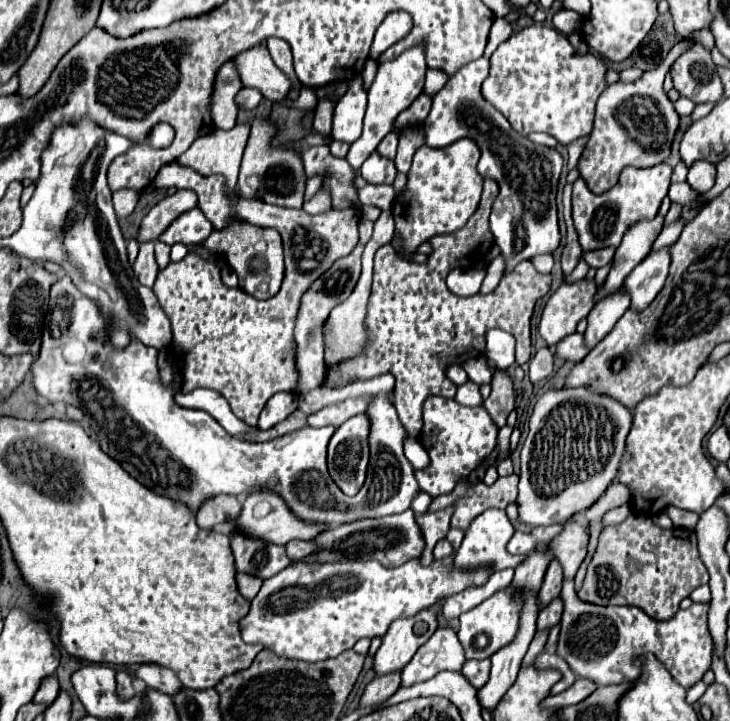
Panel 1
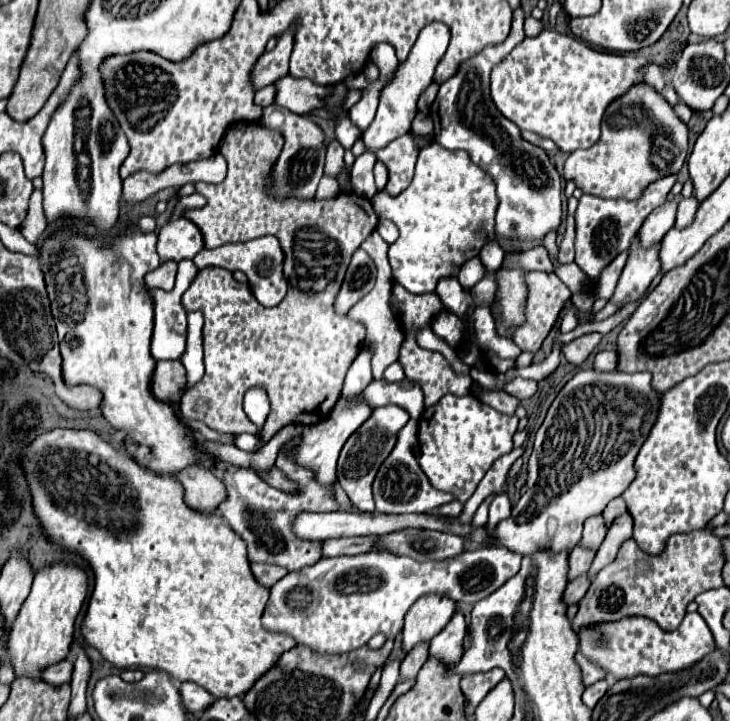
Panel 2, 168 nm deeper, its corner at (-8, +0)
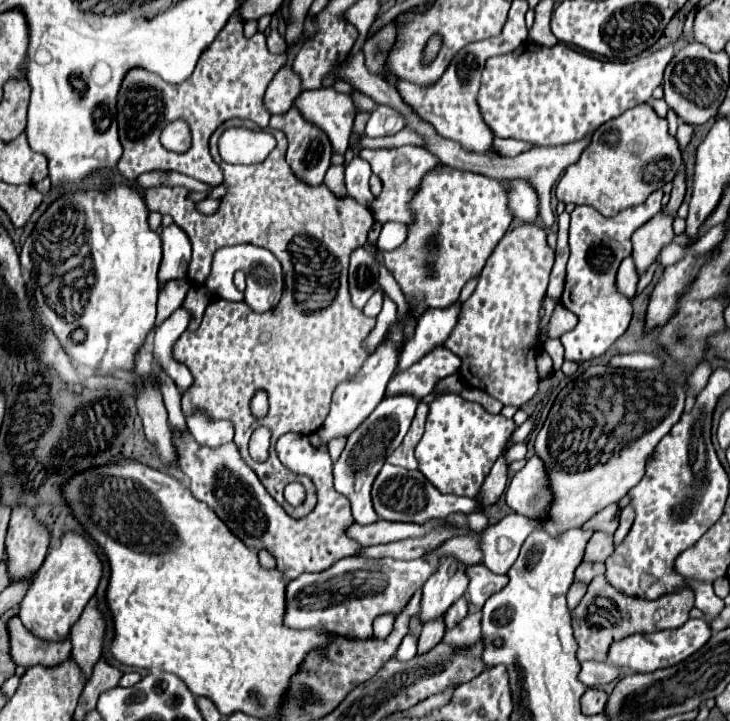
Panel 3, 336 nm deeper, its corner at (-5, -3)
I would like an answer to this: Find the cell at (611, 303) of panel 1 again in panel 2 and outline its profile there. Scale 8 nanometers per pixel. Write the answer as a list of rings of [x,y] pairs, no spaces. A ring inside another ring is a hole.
[[[638,237],[632,241],[632,247],[628,249],[628,263],[622,271],[622,277],[618,281],[612,301],[626,305],[644,295],[652,279],[660,273],[658,253],[660,253],[660,243],[642,247]]]

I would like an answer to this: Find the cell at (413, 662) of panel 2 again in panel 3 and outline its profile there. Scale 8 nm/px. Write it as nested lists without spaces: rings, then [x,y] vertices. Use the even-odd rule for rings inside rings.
[[[437,618],[433,622],[423,624],[423,630],[421,630],[421,636],[419,636],[419,644],[417,644],[417,656],[423,656],[431,648],[435,648],[441,642],[443,634],[445,634],[443,618]]]

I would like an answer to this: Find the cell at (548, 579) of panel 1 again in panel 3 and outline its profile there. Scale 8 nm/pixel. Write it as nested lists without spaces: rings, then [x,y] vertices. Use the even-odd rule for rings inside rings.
[[[595,532],[585,546],[583,562],[605,562],[613,552],[613,536]]]

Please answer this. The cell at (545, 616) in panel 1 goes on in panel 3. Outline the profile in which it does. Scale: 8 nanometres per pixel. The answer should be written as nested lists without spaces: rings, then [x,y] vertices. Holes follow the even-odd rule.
[[[595,562],[595,564],[579,564],[575,570],[575,582],[583,582],[589,584],[595,576],[605,574],[605,564],[603,562]]]

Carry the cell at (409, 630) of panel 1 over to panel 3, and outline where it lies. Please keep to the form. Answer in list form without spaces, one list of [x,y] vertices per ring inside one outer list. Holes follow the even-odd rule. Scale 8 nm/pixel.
[[[441,558],[439,570],[423,584],[423,598],[419,608],[419,620],[425,624],[427,620],[435,620],[435,616],[443,616],[455,600],[459,600],[467,590],[465,564],[455,558]]]

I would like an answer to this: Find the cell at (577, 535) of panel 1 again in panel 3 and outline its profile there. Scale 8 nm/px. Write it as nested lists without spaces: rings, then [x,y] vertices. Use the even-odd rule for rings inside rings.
[[[611,504],[611,506],[603,508],[599,514],[595,514],[591,520],[587,520],[583,524],[583,530],[607,532],[611,536],[617,530],[617,524],[619,524],[619,512],[617,512],[617,506]]]

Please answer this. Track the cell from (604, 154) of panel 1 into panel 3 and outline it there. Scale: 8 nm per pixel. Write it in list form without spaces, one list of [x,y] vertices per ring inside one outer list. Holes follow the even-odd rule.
[[[639,104],[593,132],[591,144],[579,160],[561,174],[555,194],[563,202],[587,204],[603,216],[615,216],[625,208],[643,204],[651,192],[671,182],[681,164],[679,142],[669,134],[667,120],[657,116],[649,104]]]

